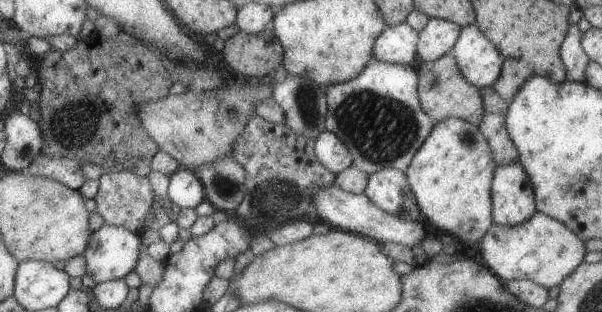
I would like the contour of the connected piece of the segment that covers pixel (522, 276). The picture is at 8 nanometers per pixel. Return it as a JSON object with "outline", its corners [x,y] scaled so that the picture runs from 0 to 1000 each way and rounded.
{"outline":[[[890,679],[864,721],[819,715],[799,776],[799,817],[807,856],[836,907],[880,897],[909,929],[929,917],[939,888],[970,843],[972,811],[972,779],[949,734],[900,679]]]}

